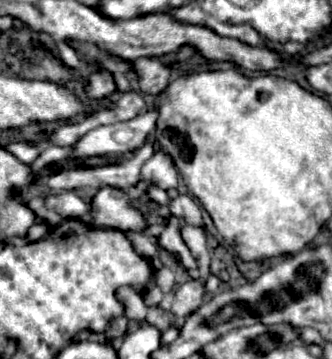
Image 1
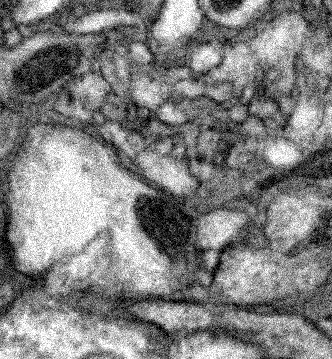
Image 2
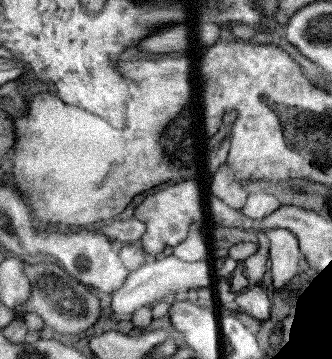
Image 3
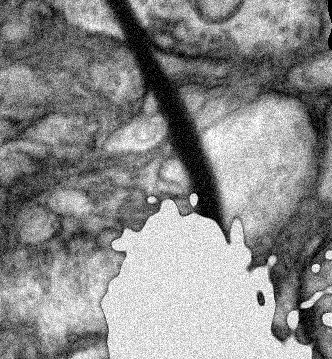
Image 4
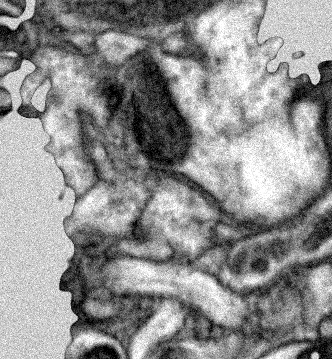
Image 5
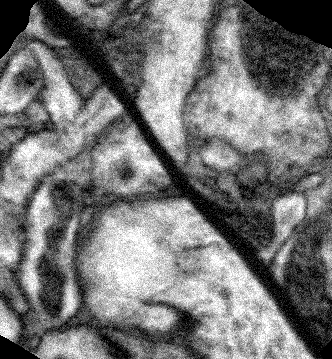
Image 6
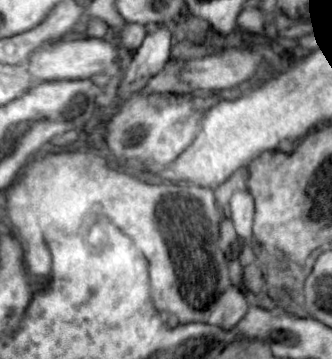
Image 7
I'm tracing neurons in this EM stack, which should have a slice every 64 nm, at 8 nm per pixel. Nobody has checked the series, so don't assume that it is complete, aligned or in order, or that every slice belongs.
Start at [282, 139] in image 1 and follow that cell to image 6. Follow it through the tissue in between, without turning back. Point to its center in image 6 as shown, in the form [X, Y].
[124, 257]

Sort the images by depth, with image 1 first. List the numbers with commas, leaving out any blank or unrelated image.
1, 4, 2, 3, 5, 6, 7

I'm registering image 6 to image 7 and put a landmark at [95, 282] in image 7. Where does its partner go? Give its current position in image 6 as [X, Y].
[221, 287]

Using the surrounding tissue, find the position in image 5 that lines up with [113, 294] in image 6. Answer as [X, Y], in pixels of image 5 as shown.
[302, 165]

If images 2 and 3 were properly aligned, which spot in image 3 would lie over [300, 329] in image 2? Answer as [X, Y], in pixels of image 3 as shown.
[277, 17]

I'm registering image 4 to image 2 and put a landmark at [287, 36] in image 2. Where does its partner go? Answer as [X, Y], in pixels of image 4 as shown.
[56, 312]

